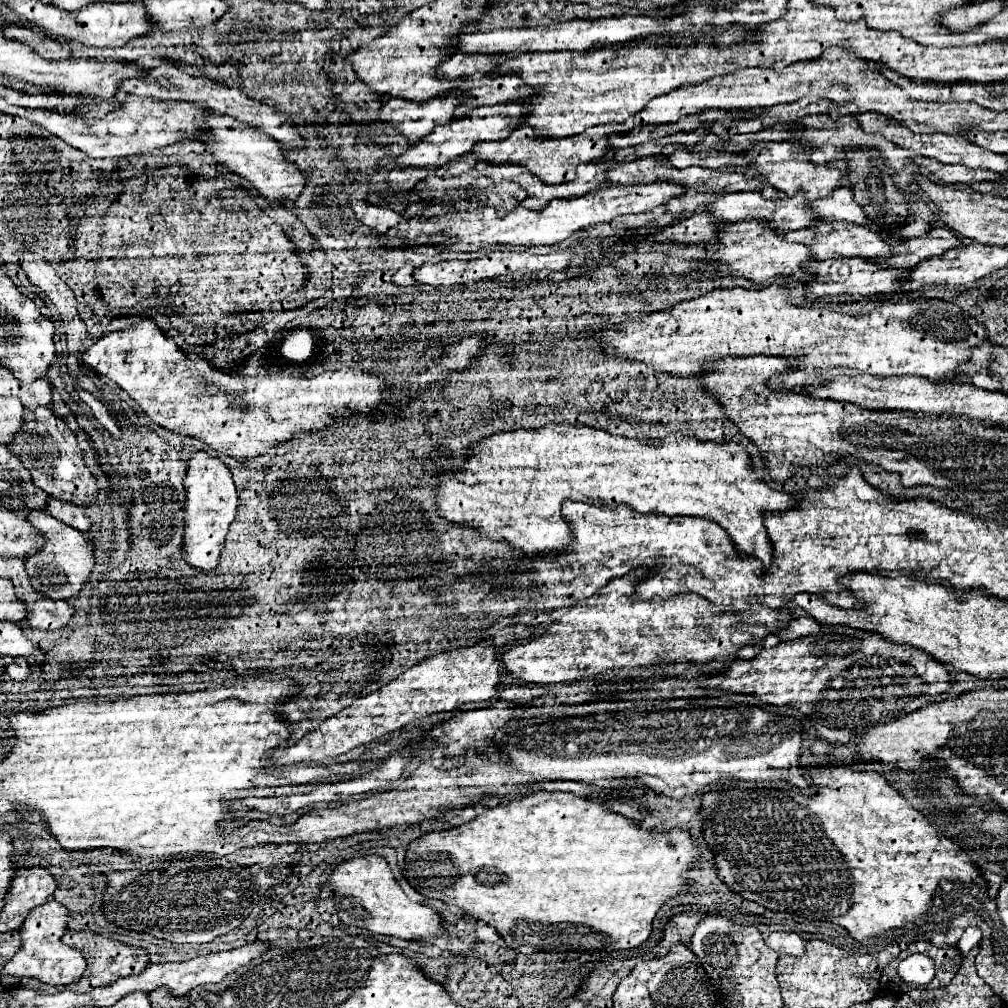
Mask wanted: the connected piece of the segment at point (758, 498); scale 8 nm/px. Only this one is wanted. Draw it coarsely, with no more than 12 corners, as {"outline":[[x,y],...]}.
{"outline":[[500,432],[438,478],[438,516],[526,554],[564,500],[718,522],[768,567],[798,498],[740,444]]}

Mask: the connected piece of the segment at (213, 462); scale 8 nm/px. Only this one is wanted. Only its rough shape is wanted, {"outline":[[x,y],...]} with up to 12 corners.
{"outline":[[193,453],[184,560],[218,566],[238,496],[230,470]]}

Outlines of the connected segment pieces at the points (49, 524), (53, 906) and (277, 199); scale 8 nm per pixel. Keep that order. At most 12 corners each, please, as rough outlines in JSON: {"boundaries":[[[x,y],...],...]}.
{"boundaries":[[[30,512],[46,538],[24,560],[32,588],[76,596],[94,566],[84,532]],[[36,906],[22,924],[22,948],[4,974],[58,986],[86,970],[62,944],[68,910]],[[210,128],[208,150],[270,204],[296,202],[306,176],[258,130]]]}

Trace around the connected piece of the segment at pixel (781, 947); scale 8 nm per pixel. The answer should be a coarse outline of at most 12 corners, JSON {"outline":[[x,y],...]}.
{"outline":[[772,932],[766,944],[778,954],[804,954],[796,932]]}

